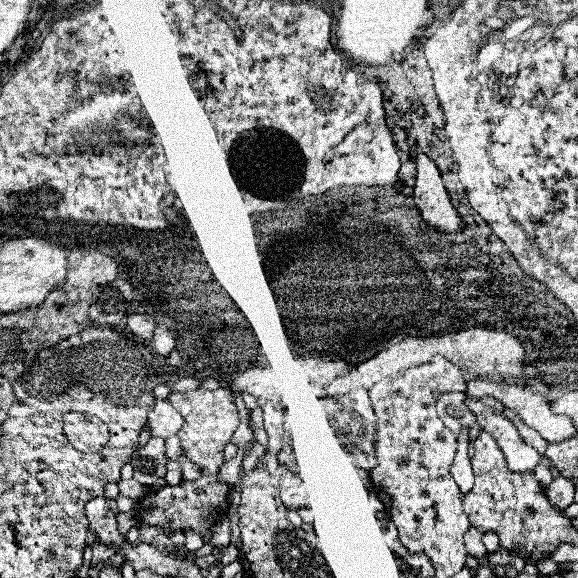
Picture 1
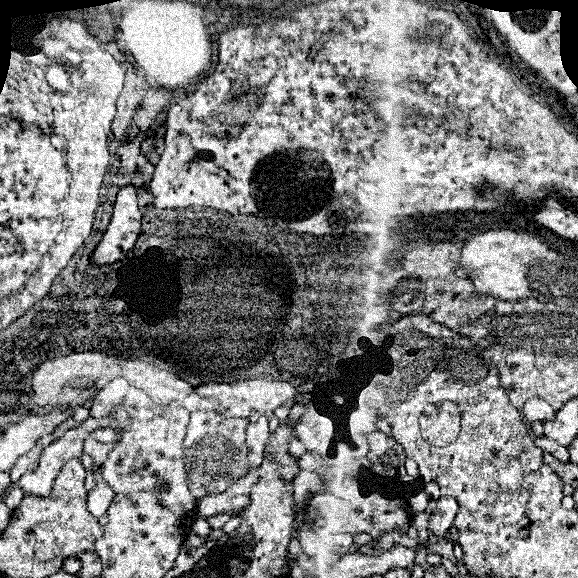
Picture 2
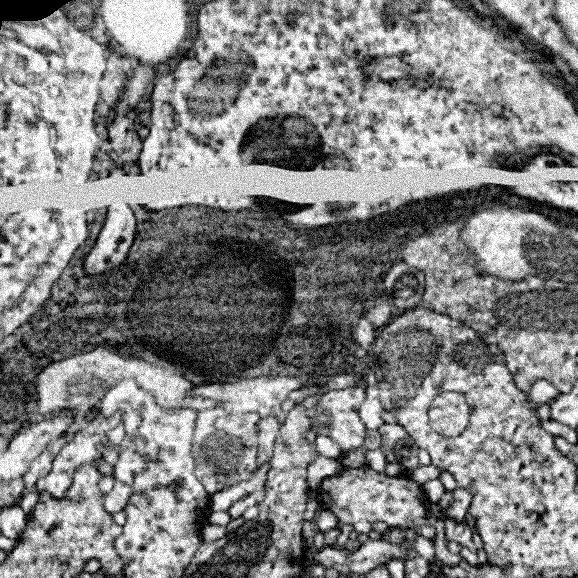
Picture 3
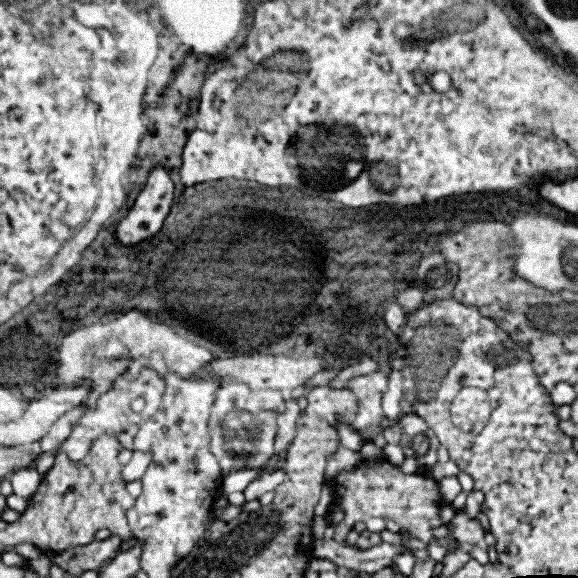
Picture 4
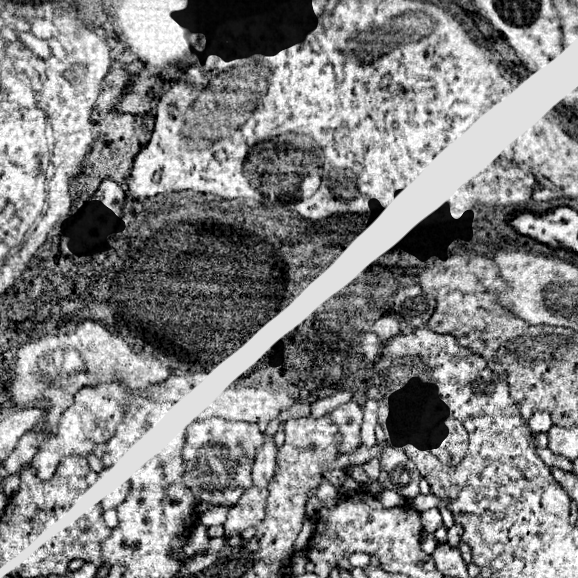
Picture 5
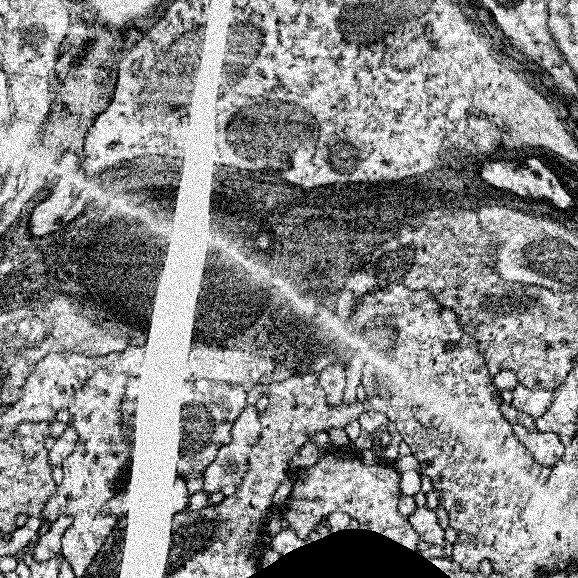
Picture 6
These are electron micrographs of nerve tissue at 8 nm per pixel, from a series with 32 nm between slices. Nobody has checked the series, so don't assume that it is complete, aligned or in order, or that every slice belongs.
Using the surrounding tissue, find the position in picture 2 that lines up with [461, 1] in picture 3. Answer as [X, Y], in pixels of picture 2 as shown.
[482, 38]

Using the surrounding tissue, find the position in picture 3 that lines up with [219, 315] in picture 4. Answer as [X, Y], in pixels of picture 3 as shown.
[190, 345]

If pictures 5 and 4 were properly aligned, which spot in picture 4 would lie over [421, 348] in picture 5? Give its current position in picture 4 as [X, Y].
[445, 319]

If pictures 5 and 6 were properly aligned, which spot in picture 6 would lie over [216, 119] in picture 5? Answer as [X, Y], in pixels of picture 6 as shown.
[180, 82]

